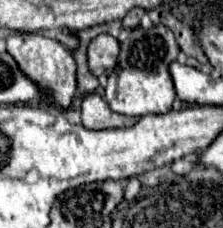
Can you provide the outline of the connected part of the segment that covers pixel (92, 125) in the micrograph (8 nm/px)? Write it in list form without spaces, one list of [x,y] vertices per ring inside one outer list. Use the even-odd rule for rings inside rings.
[[[88,93],[82,99],[82,125],[86,129],[114,129],[114,127],[132,127],[134,117],[112,113],[104,99],[98,93]]]

